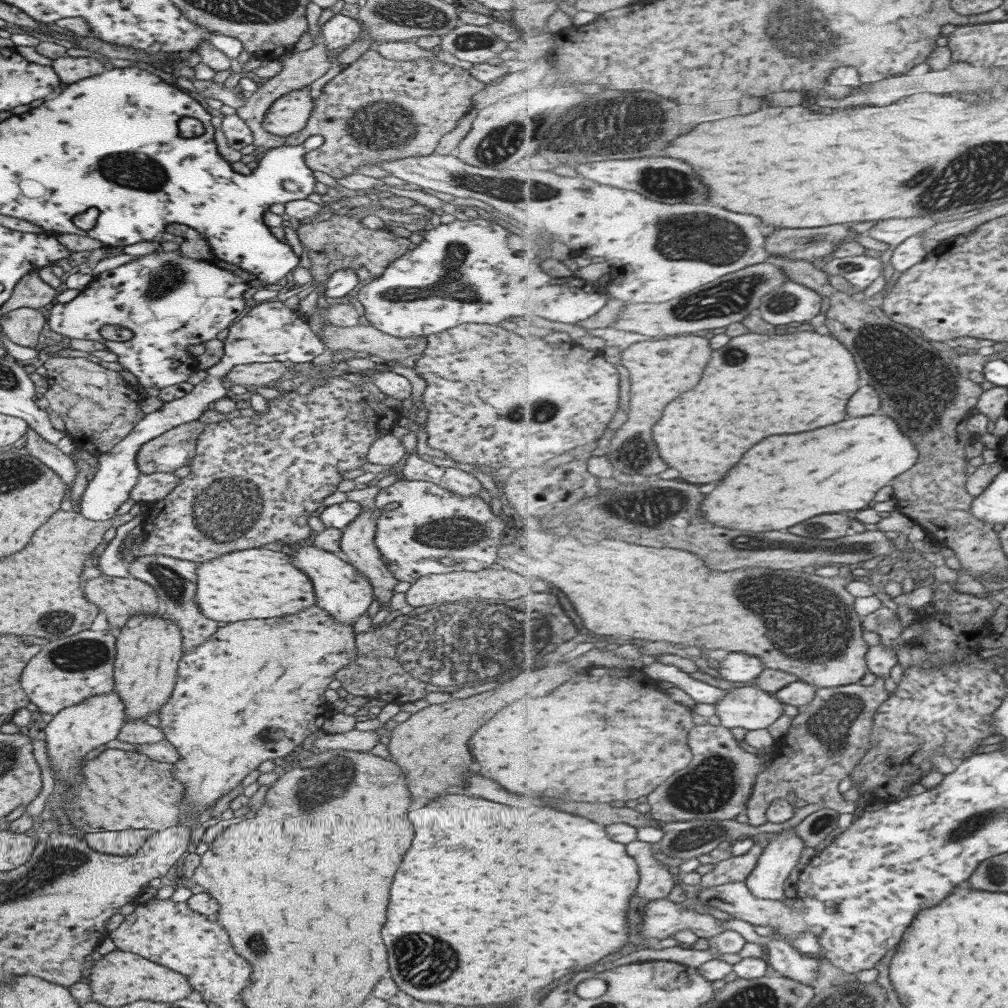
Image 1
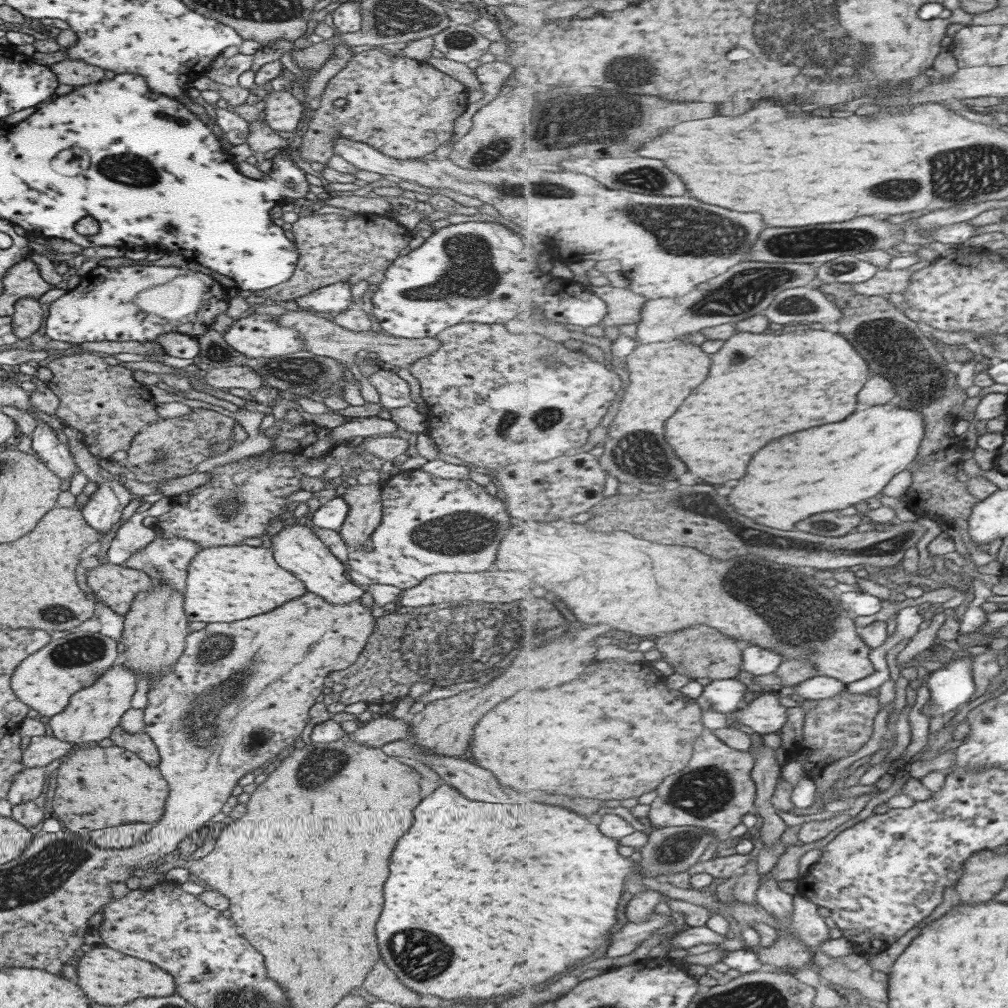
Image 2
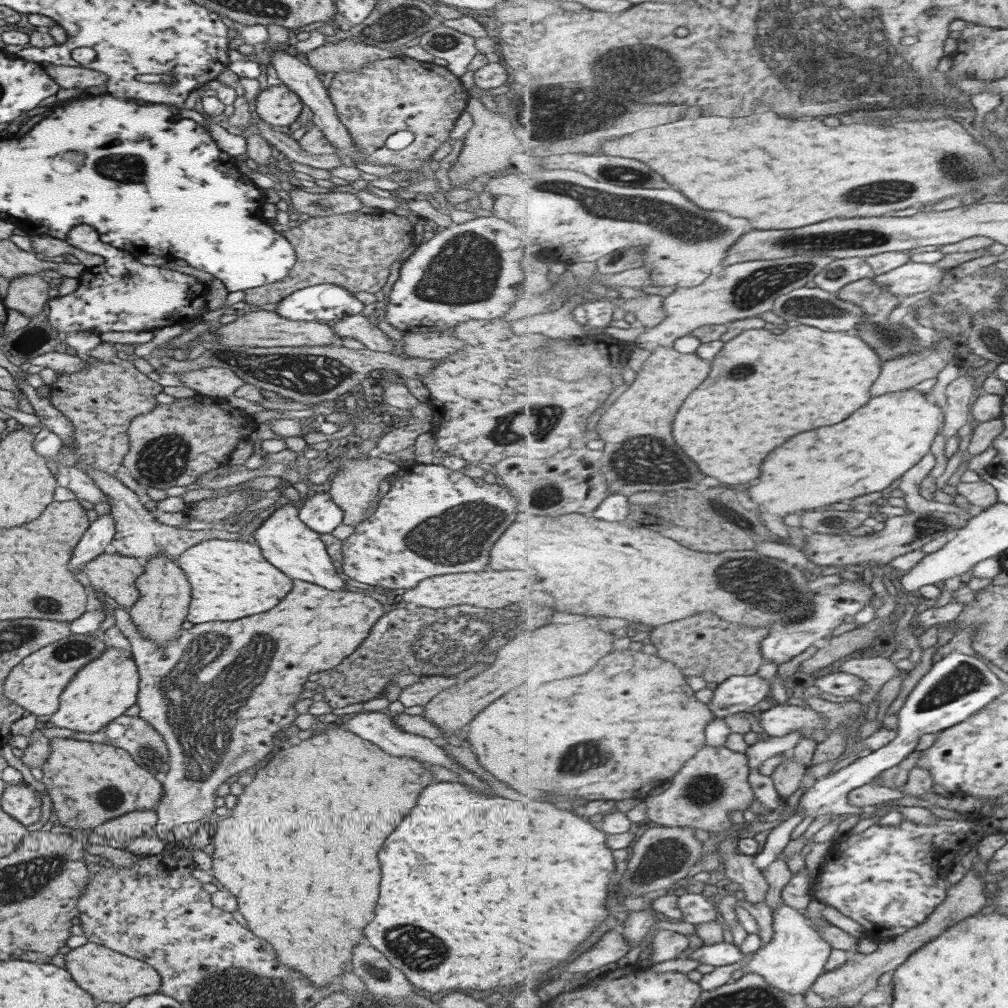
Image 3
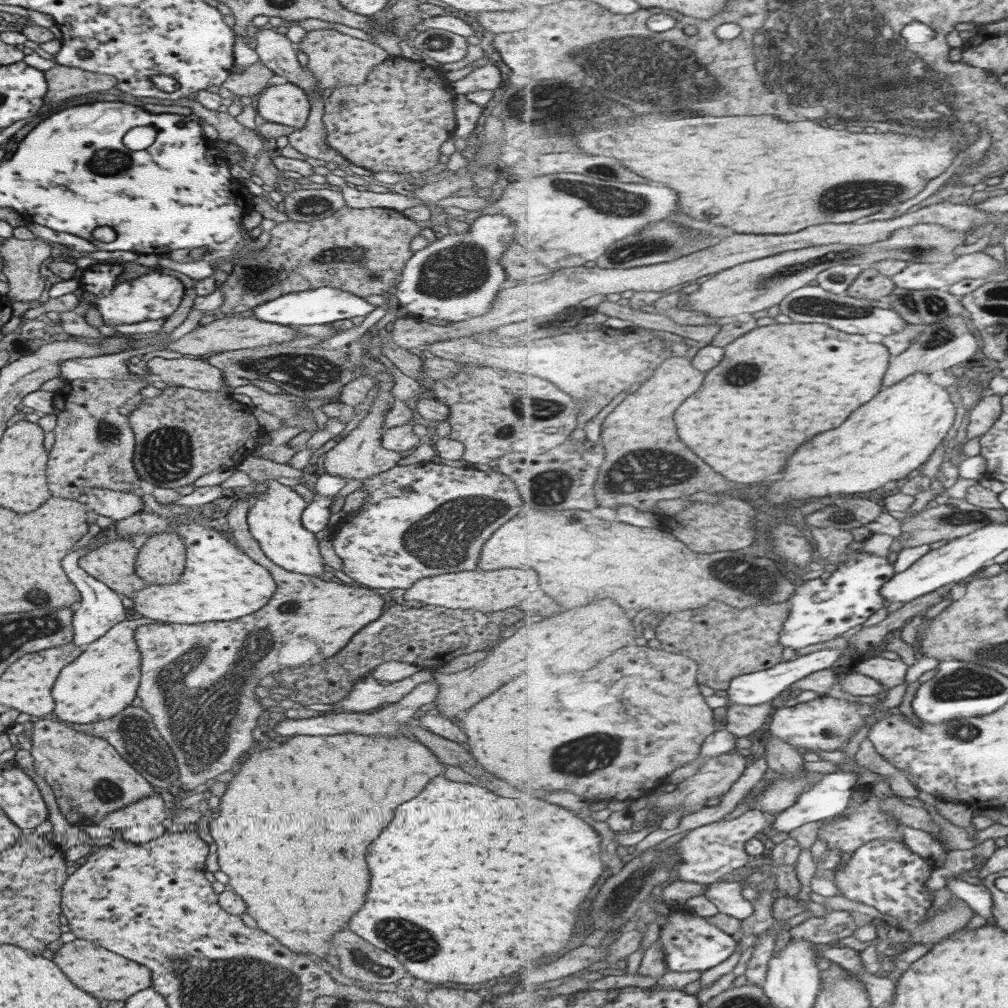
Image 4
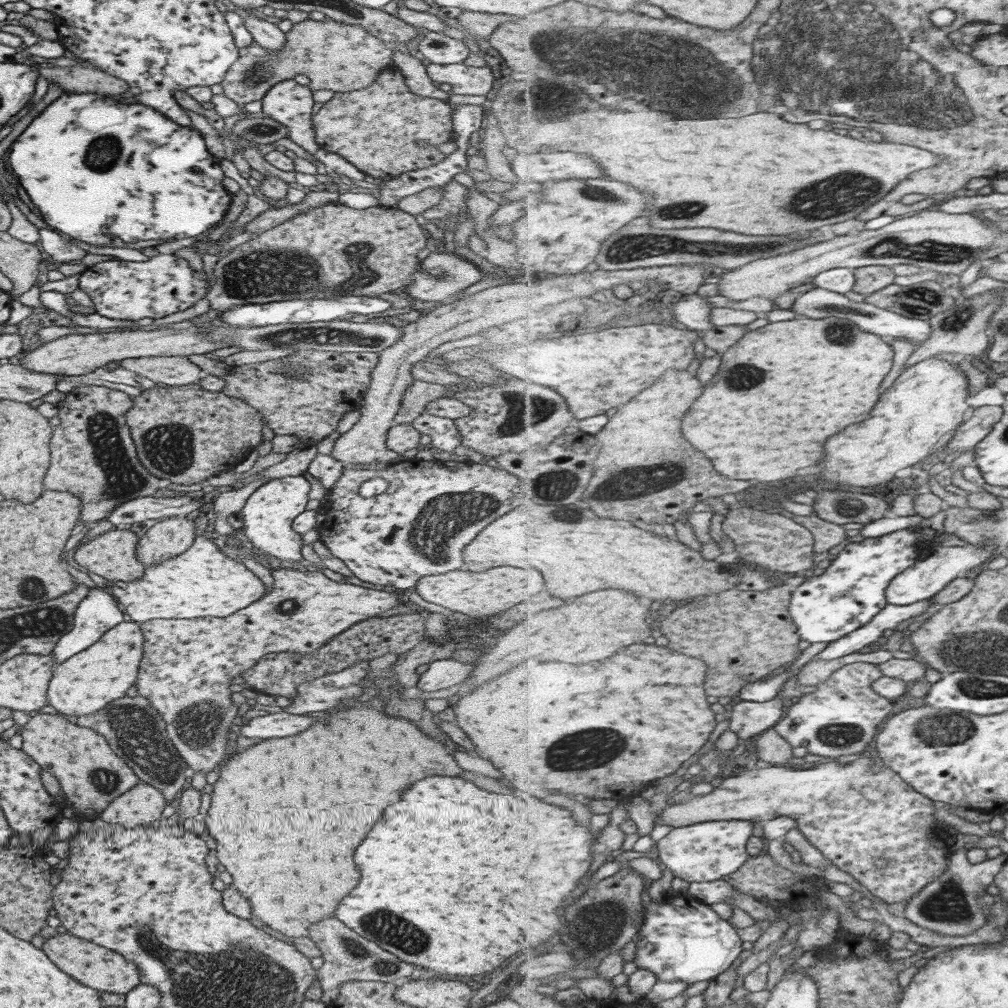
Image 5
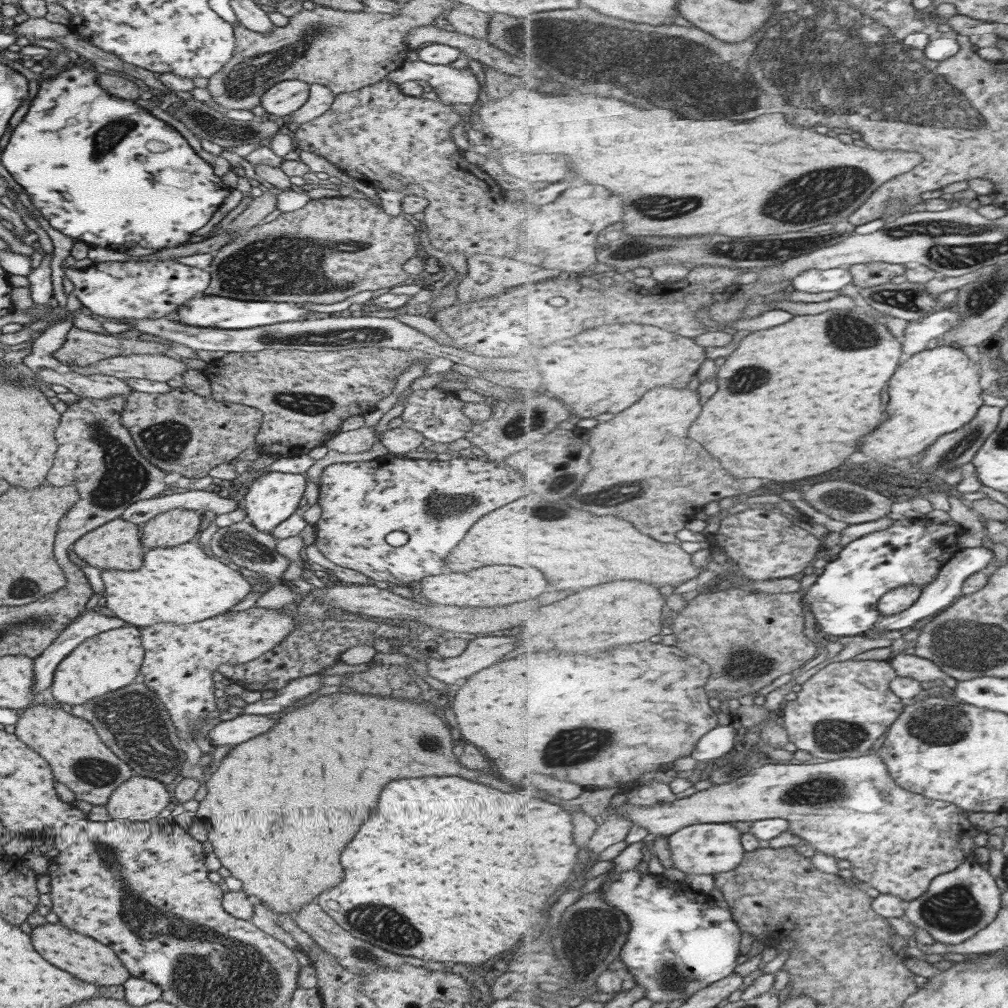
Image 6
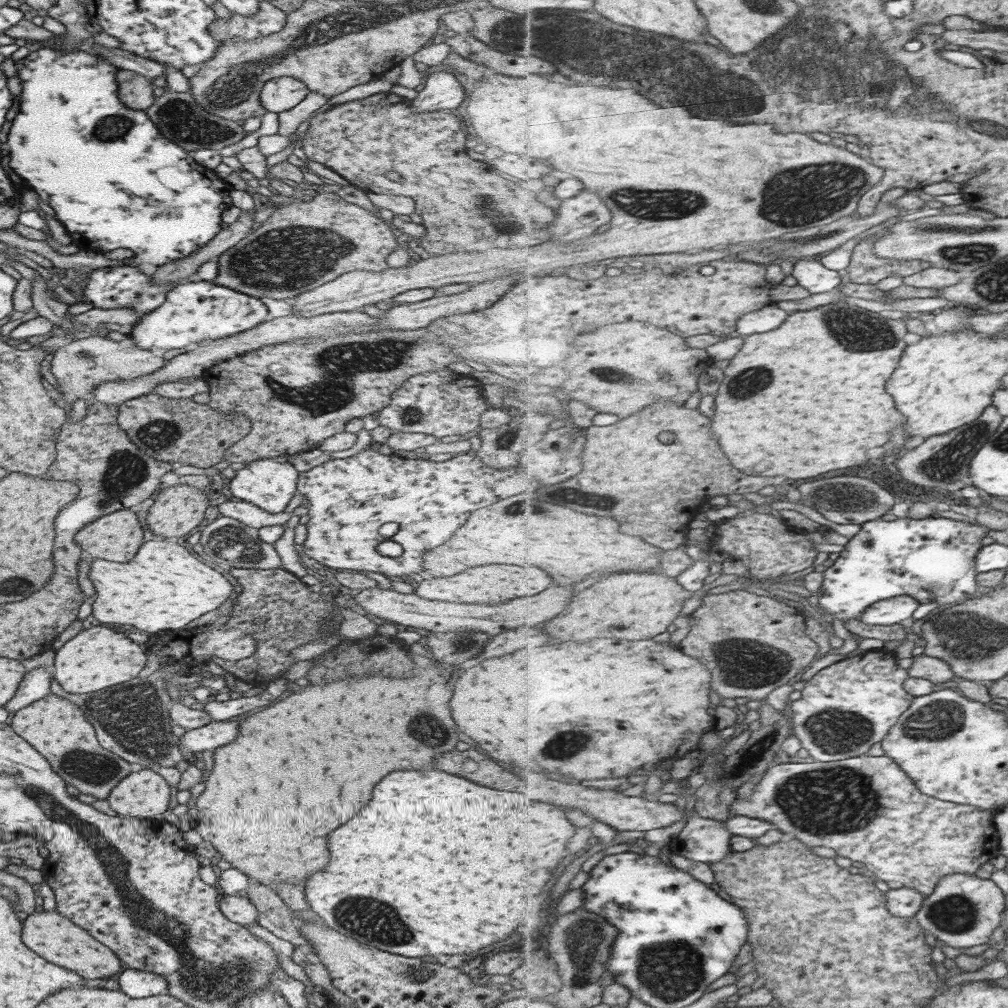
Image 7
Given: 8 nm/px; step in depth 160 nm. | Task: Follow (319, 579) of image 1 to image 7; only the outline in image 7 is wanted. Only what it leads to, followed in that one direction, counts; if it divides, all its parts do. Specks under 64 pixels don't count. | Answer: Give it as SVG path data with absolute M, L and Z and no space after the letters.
M270 458L257 459L248 462L241 469L234 470L228 490L235 499L251 503L271 514L277 514L283 512L287 502L296 494L297 477L298 473L287 460L276 462Z

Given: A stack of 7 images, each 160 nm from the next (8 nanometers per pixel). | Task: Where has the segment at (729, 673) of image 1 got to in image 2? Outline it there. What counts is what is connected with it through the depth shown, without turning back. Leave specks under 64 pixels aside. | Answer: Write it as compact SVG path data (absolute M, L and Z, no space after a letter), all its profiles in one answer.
M751 646L743 650L743 667L741 670L744 677L774 674L784 664L783 656L777 654L779 650L769 650L761 646Z

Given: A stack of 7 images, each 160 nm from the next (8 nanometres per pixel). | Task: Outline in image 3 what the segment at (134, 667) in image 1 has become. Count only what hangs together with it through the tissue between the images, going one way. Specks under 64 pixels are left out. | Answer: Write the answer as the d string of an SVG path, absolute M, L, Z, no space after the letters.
M155 555L144 562L143 572L135 579L135 586L139 596L128 612L132 624L145 640L151 640L159 645L175 640L181 630L181 622L185 620L189 604L190 584L185 566L169 557Z

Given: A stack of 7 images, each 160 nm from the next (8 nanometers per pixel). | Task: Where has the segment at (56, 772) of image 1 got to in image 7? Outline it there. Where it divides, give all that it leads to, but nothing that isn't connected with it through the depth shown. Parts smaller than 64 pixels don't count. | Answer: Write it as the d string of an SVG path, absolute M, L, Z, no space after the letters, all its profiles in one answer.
M97 625L87 630L80 630L67 640L54 654L51 667L52 678L66 692L85 694L106 689L136 678L145 666L145 647L133 643L129 638L112 628Z

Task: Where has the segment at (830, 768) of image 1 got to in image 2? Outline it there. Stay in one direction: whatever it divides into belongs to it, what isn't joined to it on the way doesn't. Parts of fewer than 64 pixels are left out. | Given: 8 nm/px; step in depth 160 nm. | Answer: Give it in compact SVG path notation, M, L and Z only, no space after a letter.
M846 690L833 698L814 702L814 708L805 718L803 740L790 749L789 760L801 762L803 771L817 778L821 770L827 770L827 766L835 766L835 762L843 762L843 758L851 758L851 754L863 750L863 744L873 736L873 720L881 708L877 696L851 694Z

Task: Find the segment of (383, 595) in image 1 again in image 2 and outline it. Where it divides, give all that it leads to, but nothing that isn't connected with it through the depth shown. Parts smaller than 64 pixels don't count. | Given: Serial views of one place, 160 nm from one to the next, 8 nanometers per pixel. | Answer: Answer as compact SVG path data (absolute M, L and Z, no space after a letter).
M351 482L343 488L339 496L348 506L345 520L338 528L339 536L346 544L349 550L363 549L373 529L379 524L382 515L382 504L380 501L381 484L361 485L357 482Z

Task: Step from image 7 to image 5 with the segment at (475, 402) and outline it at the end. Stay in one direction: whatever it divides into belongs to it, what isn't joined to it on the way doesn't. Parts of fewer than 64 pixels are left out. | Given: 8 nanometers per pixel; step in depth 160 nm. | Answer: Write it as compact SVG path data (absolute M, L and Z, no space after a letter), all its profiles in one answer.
M421 411L411 422L412 427L431 438L433 450L452 452L460 444L460 436L453 419L433 416Z

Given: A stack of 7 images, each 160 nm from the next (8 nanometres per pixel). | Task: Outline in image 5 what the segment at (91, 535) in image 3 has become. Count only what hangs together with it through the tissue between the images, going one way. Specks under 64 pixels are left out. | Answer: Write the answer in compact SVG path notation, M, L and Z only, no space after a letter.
M97 587L88 589L85 598L75 607L69 632L59 638L50 653L53 661L63 662L73 654L85 650L107 630L123 622L123 614L113 599Z

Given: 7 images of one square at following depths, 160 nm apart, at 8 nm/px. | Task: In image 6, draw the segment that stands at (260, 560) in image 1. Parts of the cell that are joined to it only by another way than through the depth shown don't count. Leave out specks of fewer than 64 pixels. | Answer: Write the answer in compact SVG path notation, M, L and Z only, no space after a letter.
M191 541L167 548L145 549L141 566L137 570L101 569L100 579L103 583L105 608L111 610L115 618L121 618L123 622L139 628L151 626L157 622L189 624L221 615L225 610L243 600L243 597L249 594L251 585L247 574L233 570L225 563L205 555L199 543Z

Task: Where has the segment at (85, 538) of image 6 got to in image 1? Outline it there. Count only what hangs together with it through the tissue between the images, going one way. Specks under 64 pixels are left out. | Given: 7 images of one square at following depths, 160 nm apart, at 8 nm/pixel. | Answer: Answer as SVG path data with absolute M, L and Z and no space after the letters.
M101 573L91 577L83 583L82 592L84 597L92 602L106 616L106 621L113 628L121 628L125 621L133 615L157 615L161 604L157 598L155 589L146 582L131 576L119 578L107 576Z

